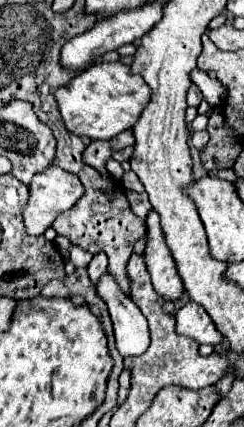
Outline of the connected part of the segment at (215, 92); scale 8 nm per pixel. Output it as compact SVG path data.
M194 68L192 70L192 82L198 84L204 100L210 106L220 106L226 100L226 86L220 80L212 80L206 72Z

